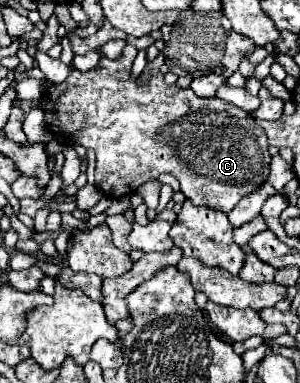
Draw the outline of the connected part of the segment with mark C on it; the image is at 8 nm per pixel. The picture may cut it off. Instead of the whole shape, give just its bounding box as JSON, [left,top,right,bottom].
[40,59,272,213]

